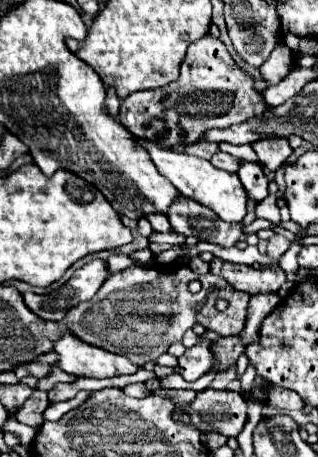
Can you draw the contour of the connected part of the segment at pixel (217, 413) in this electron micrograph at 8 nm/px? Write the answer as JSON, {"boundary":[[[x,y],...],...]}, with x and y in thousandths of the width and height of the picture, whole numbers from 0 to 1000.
{"boundary":[[[642,851],[616,873],[541,899],[541,917],[560,926],[591,926],[623,943],[679,943],[711,956],[742,956],[774,926],[774,877],[742,856],[673,856]]]}

